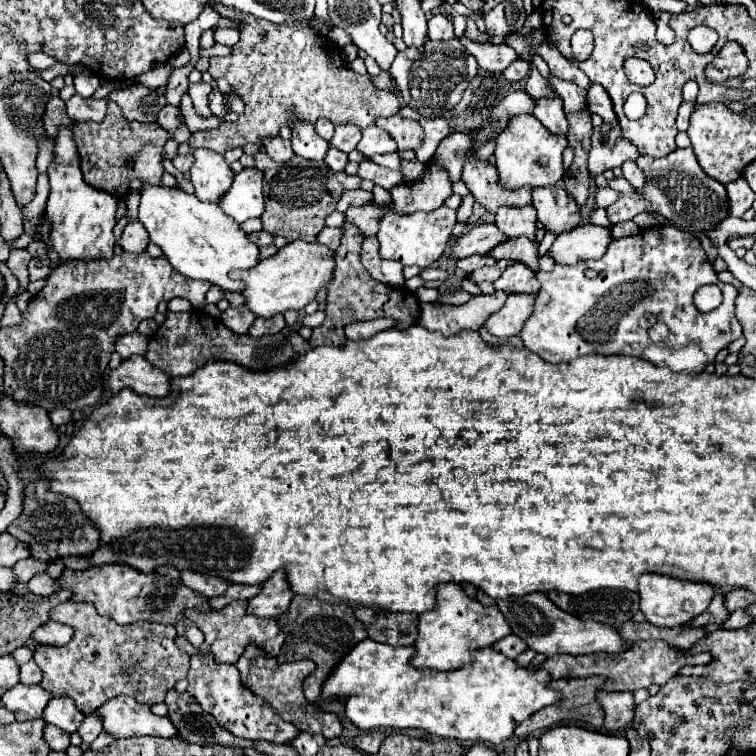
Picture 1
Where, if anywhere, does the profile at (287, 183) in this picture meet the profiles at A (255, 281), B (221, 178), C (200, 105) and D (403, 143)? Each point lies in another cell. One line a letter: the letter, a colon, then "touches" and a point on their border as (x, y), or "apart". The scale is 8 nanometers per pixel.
A: touches (301, 240)
B: apart
C: apart
D: apart

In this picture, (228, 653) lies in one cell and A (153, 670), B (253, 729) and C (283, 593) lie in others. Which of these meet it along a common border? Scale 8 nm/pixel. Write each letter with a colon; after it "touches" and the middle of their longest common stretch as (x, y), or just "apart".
A: touches (180, 648)
B: touches (213, 658)
C: touches (256, 615)

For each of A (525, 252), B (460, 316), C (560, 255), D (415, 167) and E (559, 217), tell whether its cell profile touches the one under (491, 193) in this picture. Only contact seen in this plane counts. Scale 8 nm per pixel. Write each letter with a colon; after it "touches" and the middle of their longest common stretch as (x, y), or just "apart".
A: apart
B: apart
C: apart
D: apart
E: touches (532, 195)

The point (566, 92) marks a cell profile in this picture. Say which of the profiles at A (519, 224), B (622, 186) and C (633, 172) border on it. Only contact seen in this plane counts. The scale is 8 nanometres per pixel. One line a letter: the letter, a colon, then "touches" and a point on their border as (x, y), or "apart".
A: apart
B: apart
C: apart

